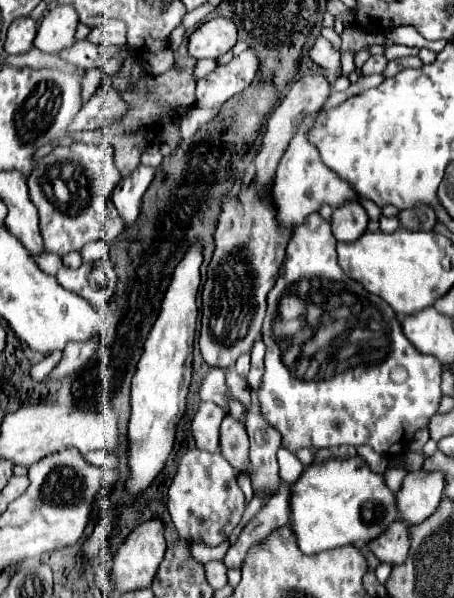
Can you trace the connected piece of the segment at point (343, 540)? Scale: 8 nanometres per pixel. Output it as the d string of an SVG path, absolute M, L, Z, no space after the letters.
M361 456L345 458L345 460L331 458L323 462L313 462L305 466L301 476L293 484L289 484L289 492L291 492L289 526L303 554L317 554L317 552L345 546L345 544L367 544L371 538L377 538L379 534L383 534L383 530L399 516L395 510L395 498L391 490L385 486L383 476L371 472L367 462Z

